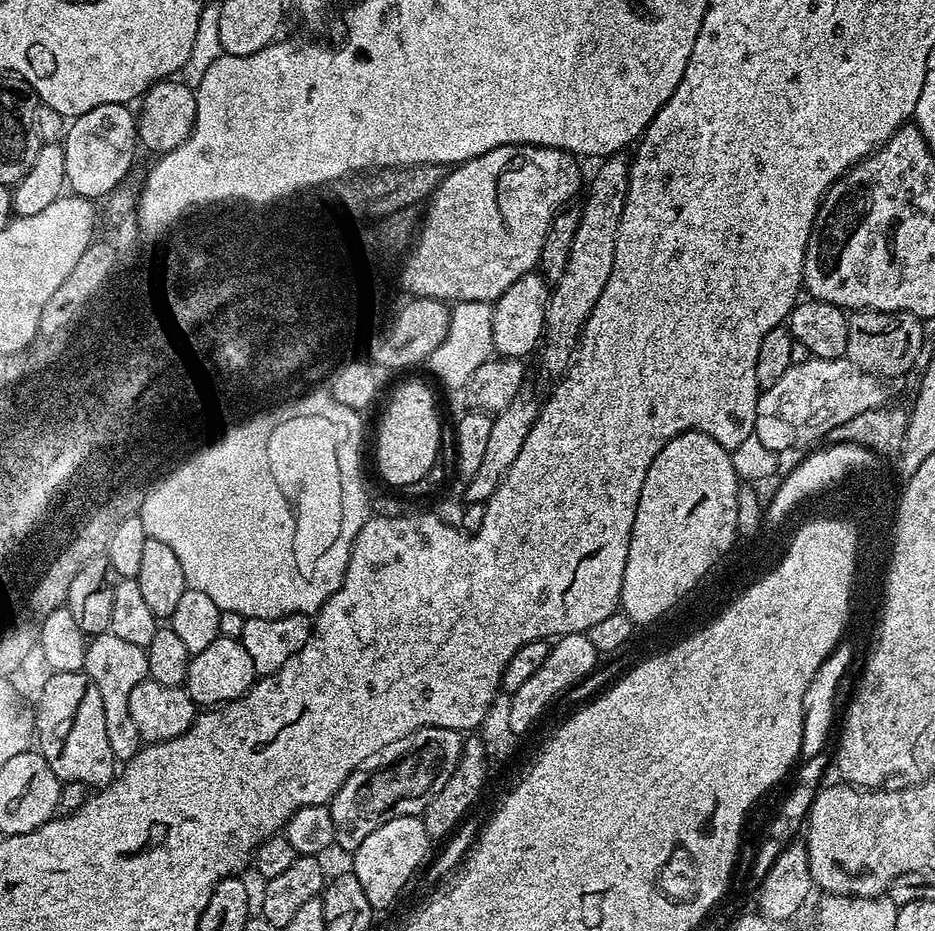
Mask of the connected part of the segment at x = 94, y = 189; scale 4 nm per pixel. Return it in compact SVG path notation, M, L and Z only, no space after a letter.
M107 104L75 117L67 125L62 137L66 166L64 178L67 187L75 195L93 202L99 201L101 198L108 197L122 178L127 176L138 160L136 122L137 117L129 105Z

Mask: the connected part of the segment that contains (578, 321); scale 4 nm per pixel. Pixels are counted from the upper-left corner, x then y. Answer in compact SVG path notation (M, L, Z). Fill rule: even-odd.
M623 155L609 156L592 176L588 197L580 208L578 230L574 234L574 246L570 246L570 262L562 278L558 278L550 288L548 309L544 319L544 335L538 357L548 372L563 374L568 371L580 343L583 332L602 290L606 290L606 278L614 270L614 254L618 242L618 226L626 206L628 193L629 161Z

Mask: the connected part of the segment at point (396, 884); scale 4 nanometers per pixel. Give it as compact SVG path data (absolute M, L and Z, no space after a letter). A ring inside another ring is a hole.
M420 816L390 818L390 822L378 826L374 834L362 838L362 842L351 853L350 870L358 878L373 910L388 908L399 898L408 879L423 866L424 859L428 856L428 847L430 841Z

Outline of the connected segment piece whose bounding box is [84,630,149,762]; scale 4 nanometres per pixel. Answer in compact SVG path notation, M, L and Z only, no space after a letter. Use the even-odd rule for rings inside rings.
M110 630L101 632L88 640L84 671L94 686L98 686L98 694L102 694L102 710L106 713L106 742L110 742L110 750L117 761L133 760L140 753L142 741L138 726L134 726L134 720L130 718L130 690L134 690L138 682L149 679L147 651L123 641Z

